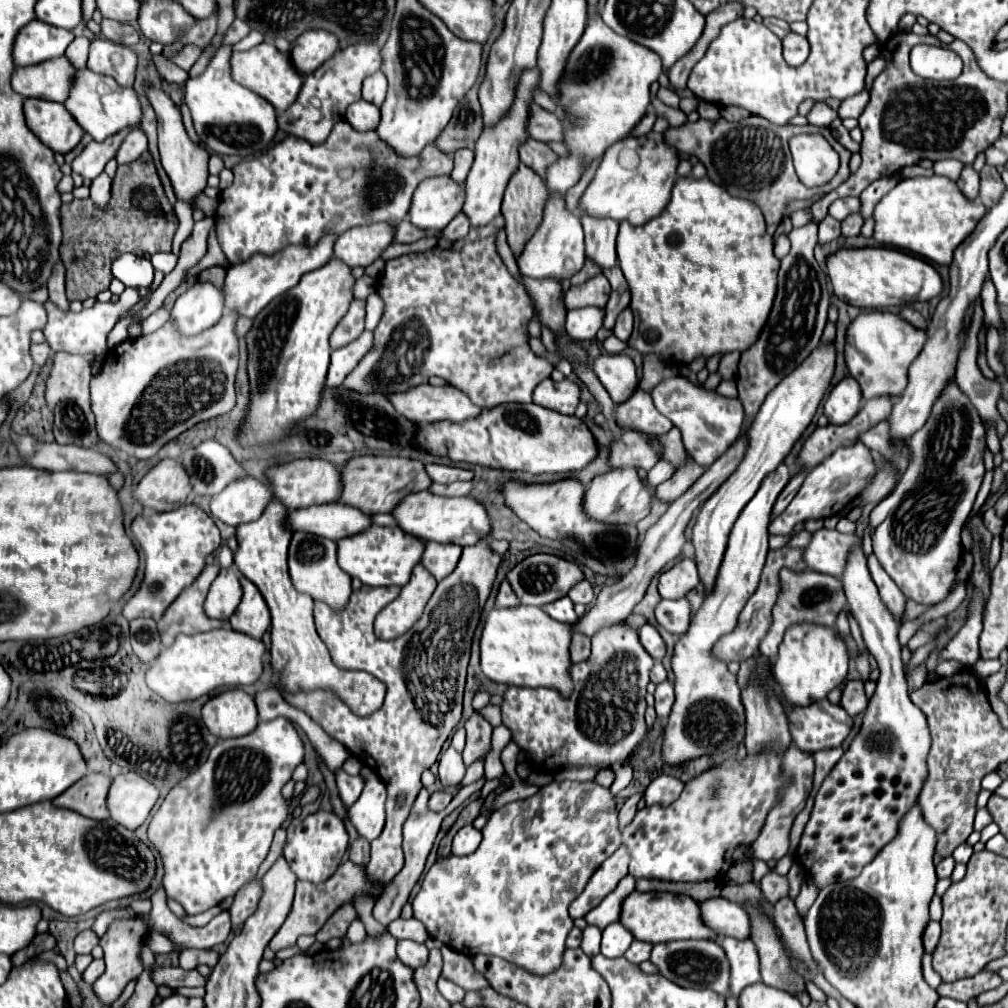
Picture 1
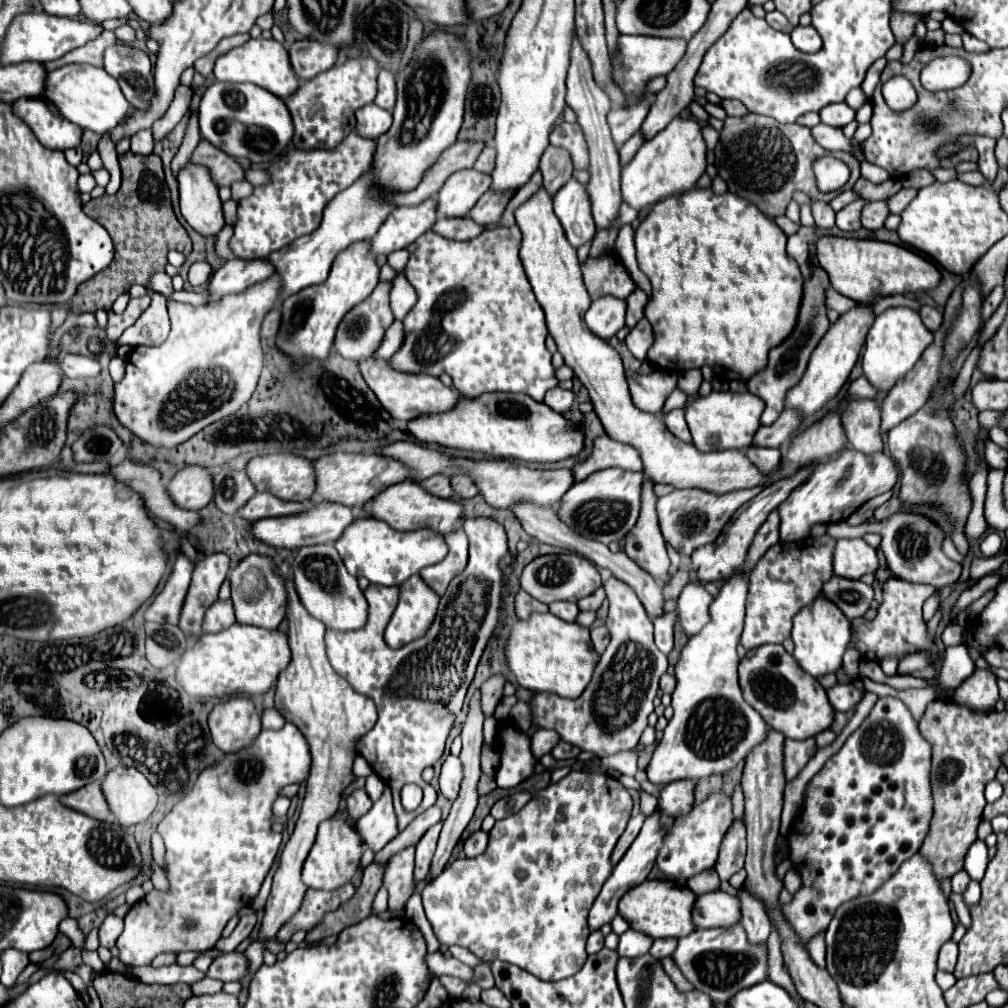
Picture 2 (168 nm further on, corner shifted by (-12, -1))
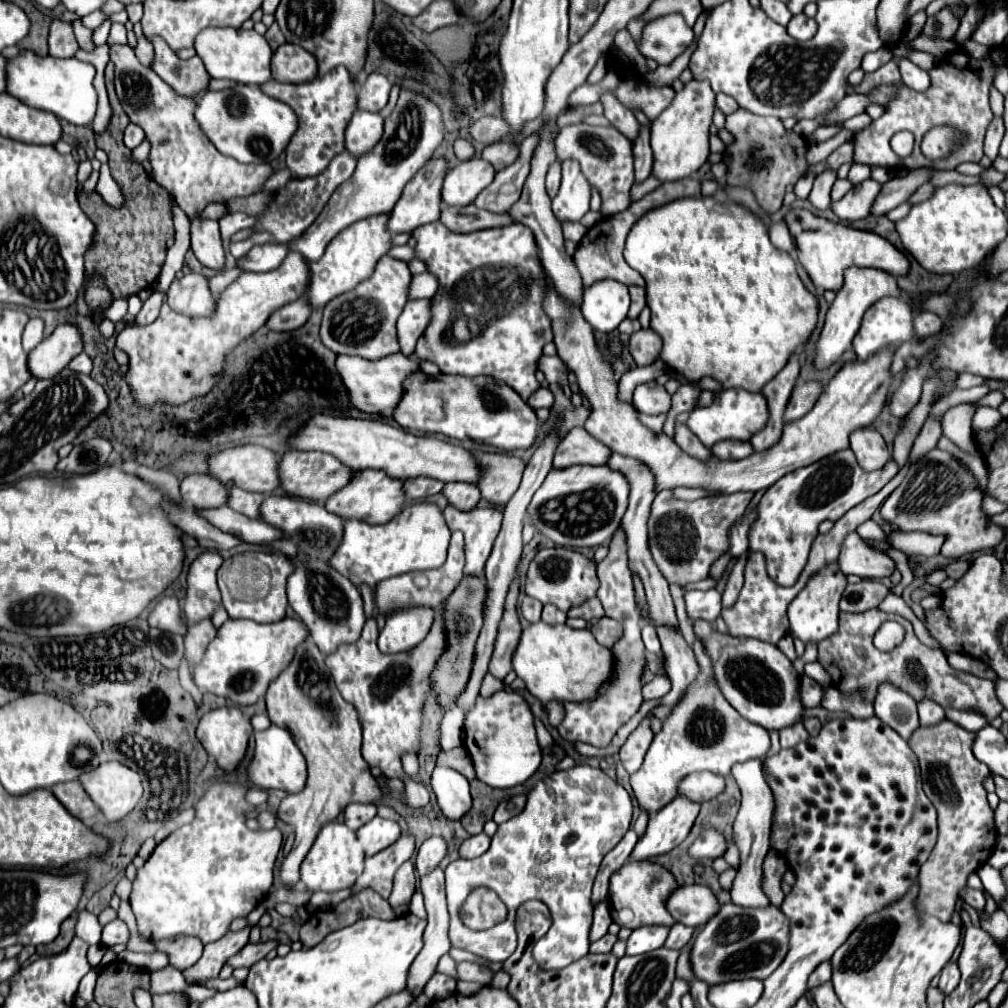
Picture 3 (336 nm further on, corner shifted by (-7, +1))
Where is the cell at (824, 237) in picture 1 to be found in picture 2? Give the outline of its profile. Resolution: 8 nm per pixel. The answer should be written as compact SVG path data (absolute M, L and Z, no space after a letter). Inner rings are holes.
M854 200L848 206L844 206L840 212L836 212L836 226L842 232L860 230L862 228L862 224L860 224L860 212L862 212L864 204L866 204L866 200Z

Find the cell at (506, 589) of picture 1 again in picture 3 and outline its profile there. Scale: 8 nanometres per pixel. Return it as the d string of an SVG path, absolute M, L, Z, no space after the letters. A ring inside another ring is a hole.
M525 596L521 602L521 616L527 622L539 622L541 620L541 608L543 608L543 604L539 600Z

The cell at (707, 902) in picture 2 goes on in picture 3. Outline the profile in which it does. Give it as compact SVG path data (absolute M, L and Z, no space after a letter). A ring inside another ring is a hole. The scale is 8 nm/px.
M691 884L691 886L679 886L669 896L667 906L677 922L699 928L715 916L715 912L719 910L719 900L707 886Z

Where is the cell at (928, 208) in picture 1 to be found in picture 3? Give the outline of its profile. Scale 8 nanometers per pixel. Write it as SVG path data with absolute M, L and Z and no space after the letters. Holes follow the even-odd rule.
M947 184L947 186L937 188L929 200L911 206L909 216L895 222L895 228L897 228L897 234L899 234L905 250L911 252L923 268L927 268L929 272L935 272L935 274L959 274L959 272L969 270L971 266L979 264L985 258L987 250L997 246L1007 236L1007 214L993 204L993 200L983 184L975 184L975 186Z

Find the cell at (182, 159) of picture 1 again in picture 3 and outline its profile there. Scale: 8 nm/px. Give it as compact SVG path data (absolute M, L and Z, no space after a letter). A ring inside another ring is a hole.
M197 212L191 220L191 250L203 266L221 270L225 266L225 252L221 246L219 224L217 220L203 218L201 214L203 212Z

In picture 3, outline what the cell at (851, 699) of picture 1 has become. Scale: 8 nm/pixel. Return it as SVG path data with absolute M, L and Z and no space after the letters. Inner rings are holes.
M801 676L801 702L805 704L805 708L815 708L815 706L821 706L821 700L823 700L823 686L819 686L813 678L809 676Z

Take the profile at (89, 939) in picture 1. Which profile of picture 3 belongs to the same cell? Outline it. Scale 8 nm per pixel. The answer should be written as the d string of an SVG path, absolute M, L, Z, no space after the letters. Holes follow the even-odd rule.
M117 918L117 920L103 926L103 932L101 932L101 944L103 946L115 946L115 944L121 944L127 940L129 940L129 930L127 930L123 920Z

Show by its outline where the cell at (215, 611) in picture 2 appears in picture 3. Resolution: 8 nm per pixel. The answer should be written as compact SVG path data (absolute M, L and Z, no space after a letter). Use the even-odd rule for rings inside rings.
M209 618L187 628L187 634L185 634L185 656L189 660L189 666L193 666L193 664L197 664L201 660L207 644L215 636L217 636L217 628L213 626L213 622Z

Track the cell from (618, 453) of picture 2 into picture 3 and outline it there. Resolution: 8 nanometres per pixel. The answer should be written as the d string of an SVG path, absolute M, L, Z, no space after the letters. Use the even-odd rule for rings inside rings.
M571 428L565 440L557 446L553 468L563 470L573 464L601 466L601 464L607 464L609 458L611 458L611 448L603 446L603 442L587 434L585 428Z

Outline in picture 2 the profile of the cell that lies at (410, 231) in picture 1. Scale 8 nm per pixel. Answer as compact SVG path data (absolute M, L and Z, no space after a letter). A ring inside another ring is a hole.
M440 216L432 230L450 240L472 240L472 238L480 236L486 228L480 224L476 226L476 222L468 216L466 218L442 218Z

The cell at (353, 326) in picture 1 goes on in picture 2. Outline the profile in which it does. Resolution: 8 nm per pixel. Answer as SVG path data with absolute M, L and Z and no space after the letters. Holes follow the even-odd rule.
M380 282L364 302L356 304L352 310L346 312L346 316L338 324L336 338L334 338L334 350L340 356L358 362L358 360L372 358L376 354L378 346L382 344L386 328L394 322L394 314L390 310L390 298L388 298L390 288L392 288L392 282Z

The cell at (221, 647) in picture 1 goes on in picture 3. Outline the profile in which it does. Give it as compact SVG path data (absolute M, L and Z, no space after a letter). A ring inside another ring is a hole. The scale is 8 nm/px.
M283 618L273 624L261 624L251 620L227 620L217 636L211 640L199 664L191 668L193 682L197 688L215 696L229 698L235 704L255 704L265 692L273 678L291 662L295 648L309 636L303 622Z

